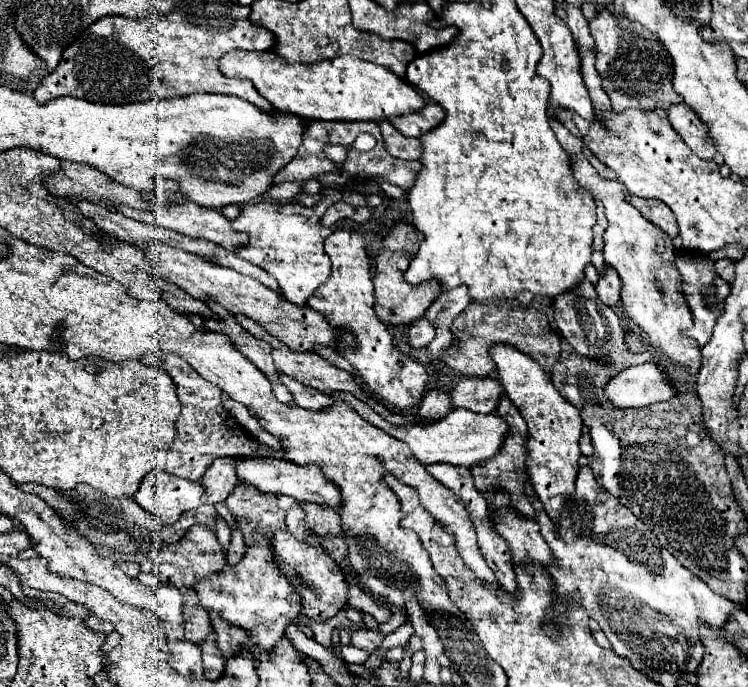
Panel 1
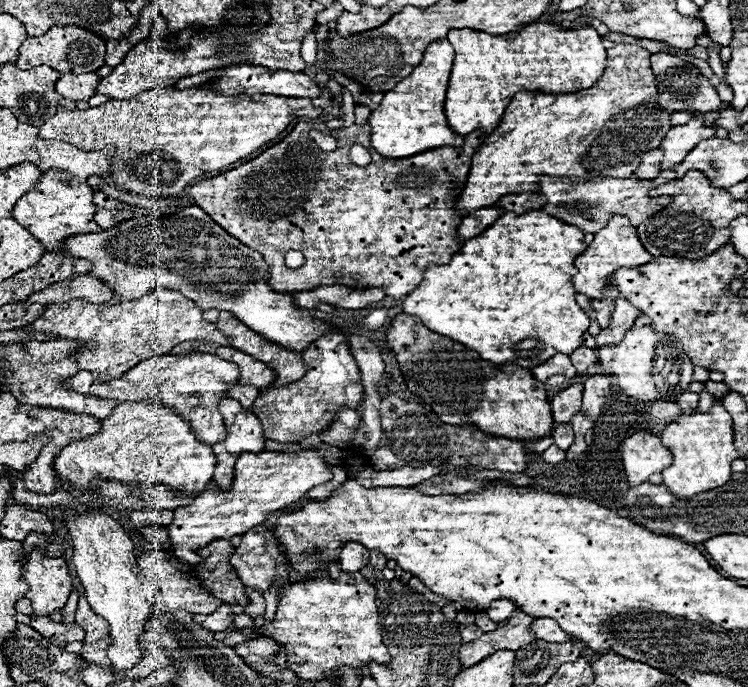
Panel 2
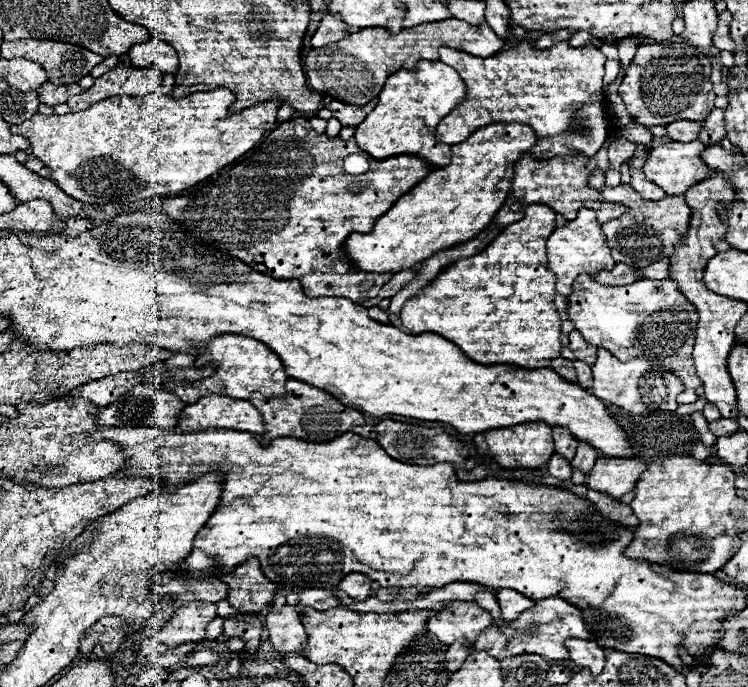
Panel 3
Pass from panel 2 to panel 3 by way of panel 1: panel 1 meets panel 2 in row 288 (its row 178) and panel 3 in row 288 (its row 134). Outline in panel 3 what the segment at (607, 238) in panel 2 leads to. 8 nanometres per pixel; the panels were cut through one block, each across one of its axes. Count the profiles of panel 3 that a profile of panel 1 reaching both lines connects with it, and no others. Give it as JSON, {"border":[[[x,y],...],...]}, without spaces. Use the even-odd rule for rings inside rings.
{"border":[[[582,208],[578,210],[578,218],[570,220],[566,226],[556,228],[552,232],[552,236],[548,238],[548,268],[554,272],[556,276],[556,292],[558,294],[572,294],[572,282],[576,280],[578,274],[588,272],[588,274],[596,274],[602,268],[614,266],[614,258],[610,256],[610,248],[608,248],[608,240],[602,232],[602,226],[596,220],[596,212]]]}

